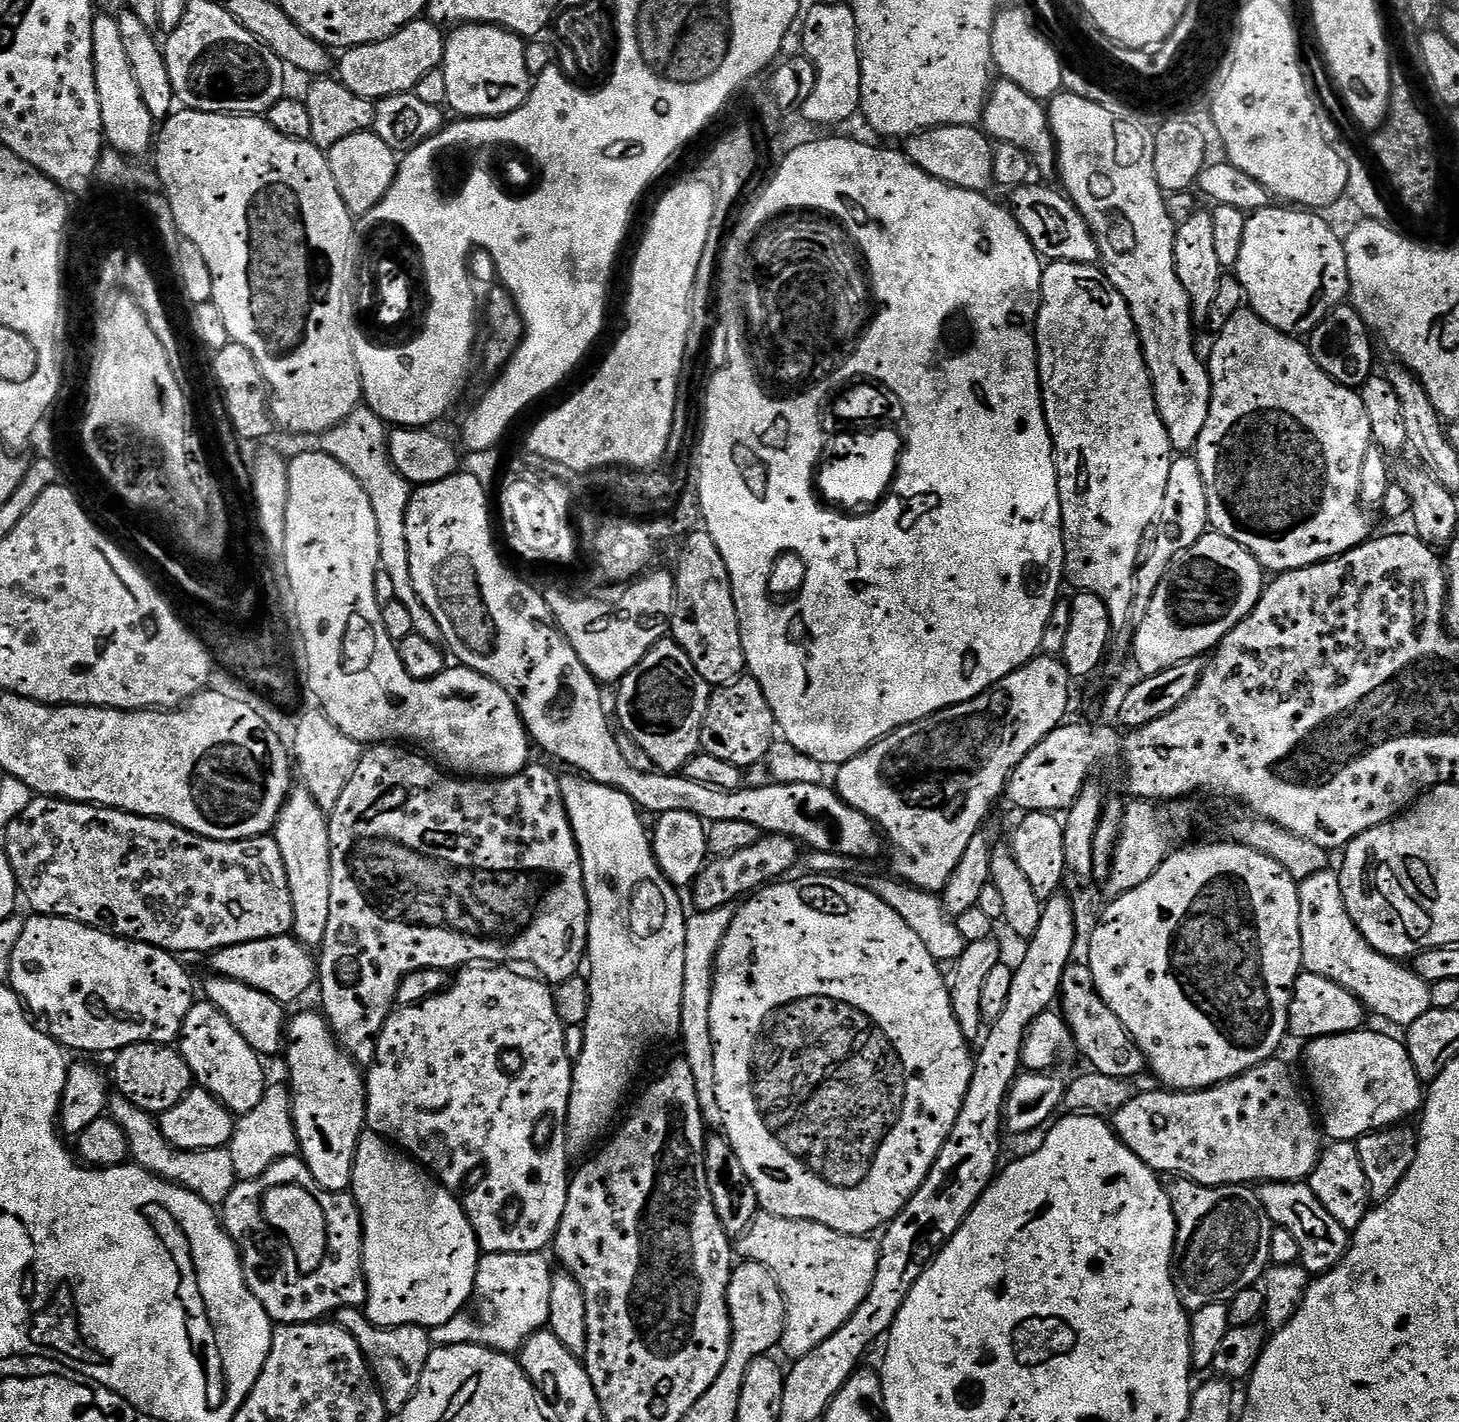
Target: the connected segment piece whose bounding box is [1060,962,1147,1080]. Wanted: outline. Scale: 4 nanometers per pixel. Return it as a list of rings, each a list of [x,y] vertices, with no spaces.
[[[1073,962],[1064,971],[1060,995],[1060,1012],[1073,1034],[1073,1045],[1091,1064],[1095,1071],[1107,1077],[1132,1080],[1147,1069],[1147,1060],[1140,1047],[1133,1042],[1121,1019],[1097,992],[1093,972],[1087,963]]]

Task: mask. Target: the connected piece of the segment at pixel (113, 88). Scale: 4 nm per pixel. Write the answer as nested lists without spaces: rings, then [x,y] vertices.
[[[97,15],[92,22],[94,38],[94,82],[98,86],[98,102],[102,106],[102,126],[105,141],[111,147],[128,158],[140,156],[154,144],[154,121],[146,102],[142,102],[142,90],[134,78],[130,58],[126,58],[126,49],[122,43],[122,34],[118,30],[116,16]]]

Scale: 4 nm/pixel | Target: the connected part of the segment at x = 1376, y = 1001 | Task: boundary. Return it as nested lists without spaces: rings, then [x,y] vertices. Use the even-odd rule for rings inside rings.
[[[1329,870],[1322,874],[1314,874],[1310,878],[1299,881],[1300,885],[1300,929],[1302,930],[1302,968],[1303,971],[1313,972],[1322,978],[1330,978],[1330,982],[1338,982],[1350,994],[1363,1001],[1365,1009],[1392,1024],[1397,1024],[1400,1030],[1406,1030],[1422,1014],[1426,1014],[1432,1006],[1432,985],[1427,984],[1411,967],[1390,956],[1384,956],[1362,938],[1358,926],[1354,926],[1354,918],[1346,910],[1346,902],[1342,898],[1342,886],[1339,875]]]

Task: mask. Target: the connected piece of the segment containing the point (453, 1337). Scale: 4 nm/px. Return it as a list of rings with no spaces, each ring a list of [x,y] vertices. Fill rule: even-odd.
[[[490,1252],[481,1255],[480,1265],[476,1271],[475,1295],[480,1296],[482,1303],[488,1307],[488,1321],[483,1324],[480,1320],[468,1316],[467,1311],[459,1312],[450,1322],[431,1329],[430,1335],[433,1345],[445,1344],[480,1344],[483,1348],[492,1348],[496,1352],[509,1354],[519,1353],[523,1344],[526,1343],[536,1332],[541,1331],[547,1325],[550,1314],[550,1286],[552,1285],[553,1265],[548,1265],[547,1255],[538,1252]]]

